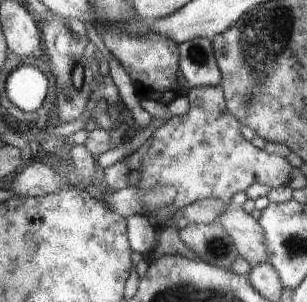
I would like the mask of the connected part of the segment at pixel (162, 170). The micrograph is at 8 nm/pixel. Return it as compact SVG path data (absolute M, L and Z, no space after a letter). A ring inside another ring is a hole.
M220 85L214 87L191 87L187 95L190 108L184 115L174 116L164 120L161 127L155 129L151 136L149 150L143 157L143 162L138 169L141 172L141 182L137 187L150 189L155 185L174 186L177 194L168 207L159 207L151 215L153 226L171 224L169 218L181 208L188 207L197 201L206 198L221 199L225 204L232 204L232 198L237 192L246 192L253 182L268 184L271 188L285 186L291 182L291 164L285 157L263 152L263 149L255 148L240 131L238 119L226 105L225 91Z

